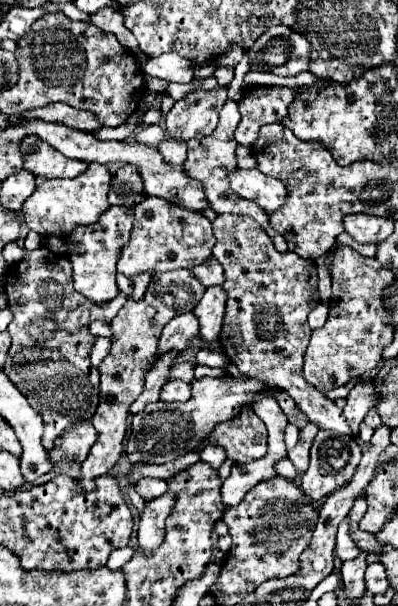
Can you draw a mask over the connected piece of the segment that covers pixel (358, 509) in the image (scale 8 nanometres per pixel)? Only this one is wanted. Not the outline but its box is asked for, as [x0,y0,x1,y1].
[349,496,367,530]

